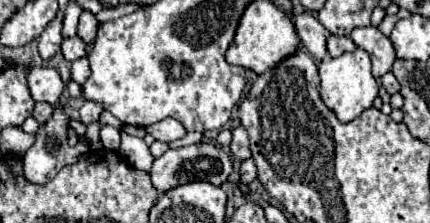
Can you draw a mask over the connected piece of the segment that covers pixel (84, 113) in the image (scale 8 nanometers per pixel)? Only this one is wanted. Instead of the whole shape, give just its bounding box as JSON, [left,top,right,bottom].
[79,101,103,125]

